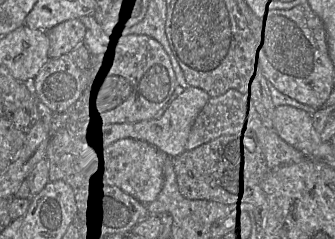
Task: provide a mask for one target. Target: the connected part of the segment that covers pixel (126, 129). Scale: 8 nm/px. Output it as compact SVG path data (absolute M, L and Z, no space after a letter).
M193 86L185 87L183 92L178 94L171 101L161 117L135 124L122 124L117 128L110 130L107 138L100 146L98 146L100 147L101 155L103 158L109 159L135 141L147 142L158 148L169 157L176 157L180 155L186 149L189 132L195 118L208 102L209 98L209 94L200 88Z

